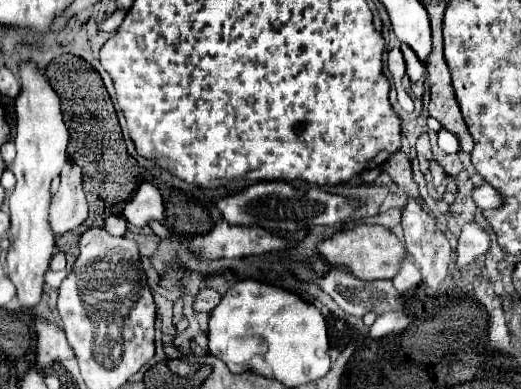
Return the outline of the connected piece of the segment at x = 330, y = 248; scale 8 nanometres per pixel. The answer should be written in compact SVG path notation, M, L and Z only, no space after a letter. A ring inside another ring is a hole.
M355 226L351 230L337 232L333 238L321 240L317 244L317 256L327 262L327 268L345 268L357 280L373 282L379 278L393 278L397 274L399 262L405 258L405 248L395 238L395 234L381 226Z

